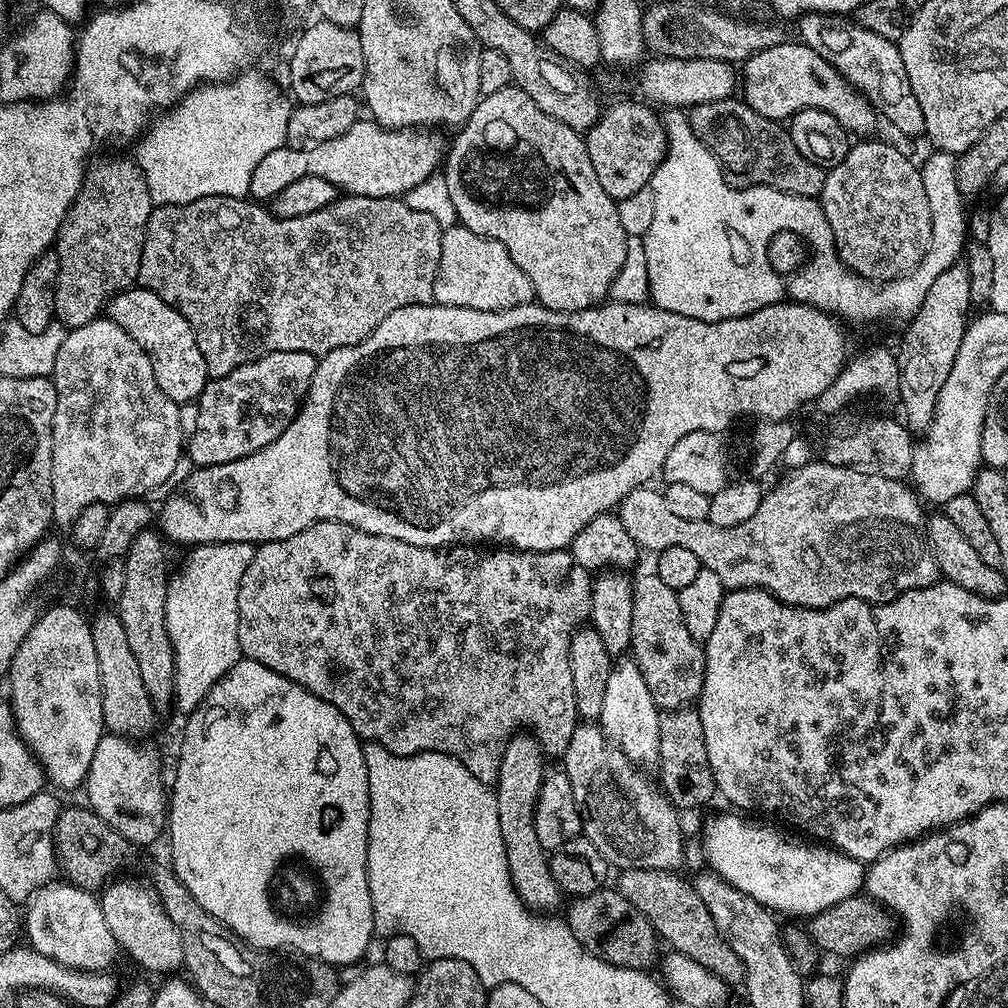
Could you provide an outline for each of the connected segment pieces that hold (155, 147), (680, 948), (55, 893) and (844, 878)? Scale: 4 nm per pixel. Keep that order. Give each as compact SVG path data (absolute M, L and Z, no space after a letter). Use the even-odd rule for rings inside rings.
M256 71L239 73L231 82L202 84L175 108L151 121L146 134L135 145L134 159L144 171L153 205L189 204L203 196L245 197L255 167L271 150L285 147L293 101L273 77Z
M625 868L619 873L618 891L652 923L657 937L666 940L671 949L694 958L698 966L706 966L718 978L730 986L736 986L744 979L742 958L720 937L720 932L710 918L706 902L696 892L691 879L683 880L676 872L646 870L645 868Z
M53 882L35 893L34 899L27 905L27 908L27 943L38 954L46 954L46 958L56 960L62 966L70 966L83 972L102 972L113 967L112 959L118 955L116 939L114 934L110 934L110 926L106 926L106 918L102 918L102 906L99 899L91 891L77 888L69 882Z
M732 814L732 815L736 815L736 816L720 816L720 817L716 816L716 817L714 817L713 820L710 821L709 824L708 824L709 828L706 829L705 832L704 832L704 834L705 834L705 836L704 836L704 852L705 852L706 855L708 855L707 867L709 869L711 869L711 871L717 872L718 875L720 875L721 878L724 879L726 882L730 882L730 886L734 886L738 890L742 890L742 894L746 894L750 898L754 898L754 902L758 902L759 904L761 904L761 906L763 908L767 908L767 909L771 910L773 913L776 913L776 914L781 914L780 912L785 912L786 915L792 916L792 917L788 917L788 918L800 918L800 917L796 917L796 916L804 916L803 918L811 918L813 916L818 915L819 912L824 912L830 906L834 906L835 904L837 904L838 902L842 902L846 898L850 898L851 896L857 895L857 893L859 893L861 891L861 889L863 889L864 879L862 877L861 865L859 863L853 862L853 860L851 860L849 856L846 856L846 855L843 855L843 854L838 854L835 848L833 848L831 846L816 846L816 847L820 847L820 848L796 848L795 842L792 841L792 840L787 840L787 838L784 837L782 833L771 832L770 829L763 828L763 826L760 825L760 824L747 824L747 822L743 820L743 818L745 819L745 817L743 815L740 815L740 814Z

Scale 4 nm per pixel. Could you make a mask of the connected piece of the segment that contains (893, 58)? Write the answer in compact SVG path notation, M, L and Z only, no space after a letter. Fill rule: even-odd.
M806 12L799 17L798 24L802 43L845 76L883 119L885 116L904 136L924 136L922 108L918 106L918 98L914 98L914 90L910 90L897 41L882 38L882 34L874 34L874 30L859 27L834 12Z

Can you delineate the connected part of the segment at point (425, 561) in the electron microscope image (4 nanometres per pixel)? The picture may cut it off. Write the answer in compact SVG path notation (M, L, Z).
M318 520L306 530L294 534L290 538L272 540L268 544L261 544L256 548L254 558L250 566L246 568L246 574L242 576L242 586L238 592L238 614L240 622L238 624L238 638L240 639L241 653L247 659L258 662L286 678L295 680L306 690L310 690L318 698L333 704L340 713L350 722L350 726L356 731L361 741L381 744L386 750L390 750L399 756L416 756L420 752L445 752L448 756L453 756L455 760L462 761L465 766L484 784L491 785L500 775L500 759L505 745L513 736L521 730L530 730L531 735L540 741L541 748L545 753L562 754L568 749L574 730L578 723L576 714L576 703L574 702L574 677L570 674L570 644L576 629L581 627L591 617L592 606L592 582L593 577L589 569L582 567L578 561L572 557L571 551L561 550L558 552L526 552L523 550L492 550L496 552L483 552L480 546L449 546L447 548L423 548L407 544L401 540L395 540L389 536L379 536L370 534L366 530L358 530L349 524L343 524L340 520Z

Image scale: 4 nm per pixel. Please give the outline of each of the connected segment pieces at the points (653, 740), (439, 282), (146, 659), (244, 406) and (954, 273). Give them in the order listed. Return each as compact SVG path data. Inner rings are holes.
M621 659L613 667L610 682L606 682L606 702L602 702L602 714L598 721L604 729L605 736L623 750L626 758L635 760L637 765L655 765L660 758L661 715L661 709L657 708L646 686L646 678L642 678L635 660Z
M463 226L445 228L443 233L440 269L434 282L435 303L491 312L533 303L530 278L510 258L502 242Z
M145 530L136 535L128 548L127 556L122 560L126 570L126 586L118 601L120 621L126 626L130 650L134 650L138 658L138 670L142 673L146 694L150 694L152 705L160 714L164 714L168 707L171 709L176 699L176 663L166 624L170 571L168 572L168 560L164 557L163 543L165 541L161 533L156 530Z
M133 286L116 293L106 305L106 316L118 326L122 326L122 330L126 330L126 334L130 334L130 338L134 338L138 346L142 346L142 350L154 366L158 386L172 401L182 406L202 395L196 414L196 428L193 436L191 433L186 446L187 457L195 467L222 465L236 461L274 442L299 412L316 372L317 357L306 351L284 351L264 355L252 363L235 368L228 375L210 380L208 363L204 361L204 355L198 346L190 322L186 322L186 318L178 309L170 306L162 298L158 298L158 294L154 294L149 288L143 286Z
M958 262L950 266L950 270L938 274L926 290L926 298L922 298L922 306L911 320L907 321L904 337L900 340L900 352L895 353L896 365L898 366L898 401L900 400L904 410L904 424L914 434L922 434L928 428L933 418L933 411L936 408L938 394L942 390L942 382L950 378L950 370L954 366L954 358L958 358L958 346L962 346L964 332L968 329L970 315L968 308L973 307L970 298L970 270L967 263Z

